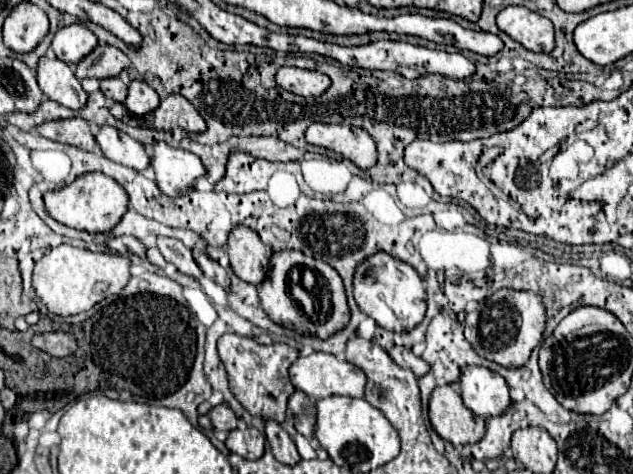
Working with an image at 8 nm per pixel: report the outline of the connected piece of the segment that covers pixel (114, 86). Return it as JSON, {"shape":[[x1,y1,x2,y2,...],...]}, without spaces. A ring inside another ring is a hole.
{"shape":[[108,77,108,79,102,79,100,81,100,89,102,93,108,97,108,99,114,99,118,103,122,103,126,99,126,85,122,83,120,77]]}

